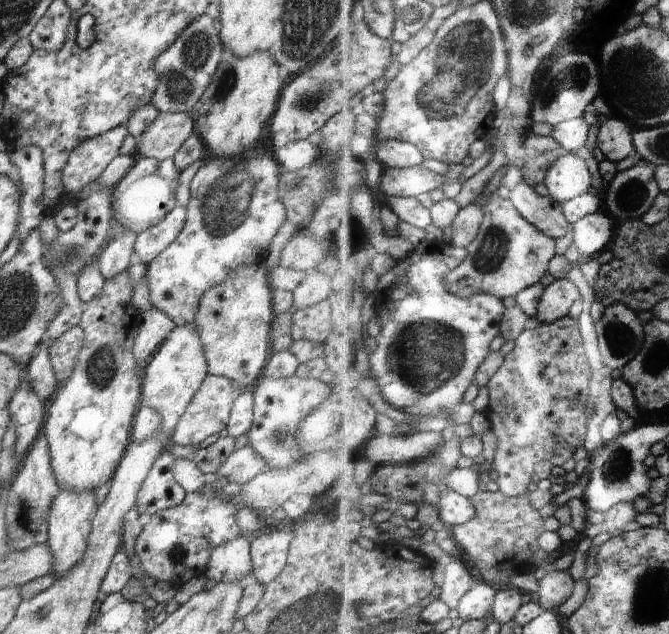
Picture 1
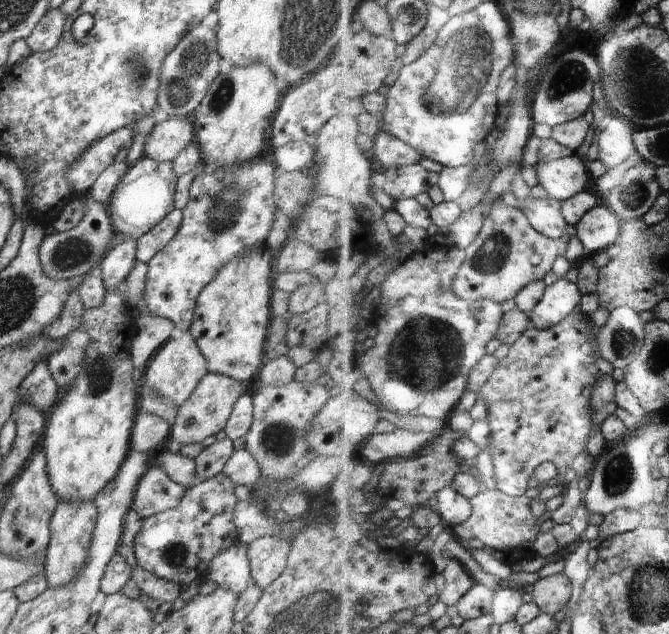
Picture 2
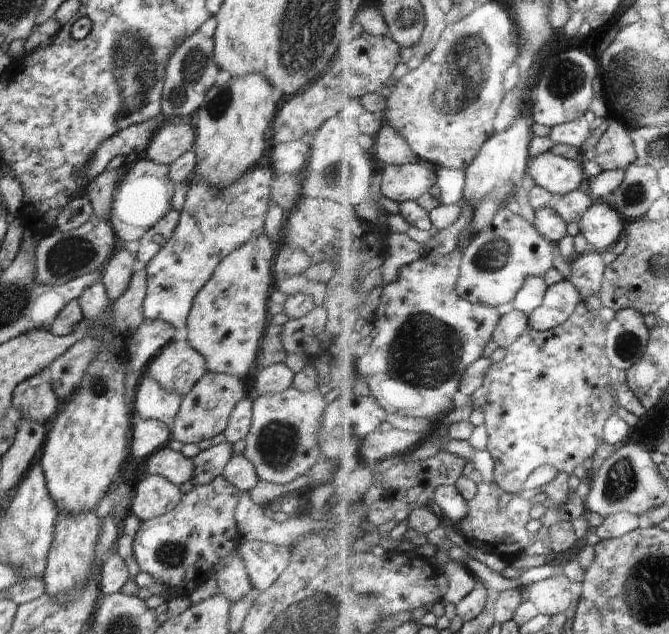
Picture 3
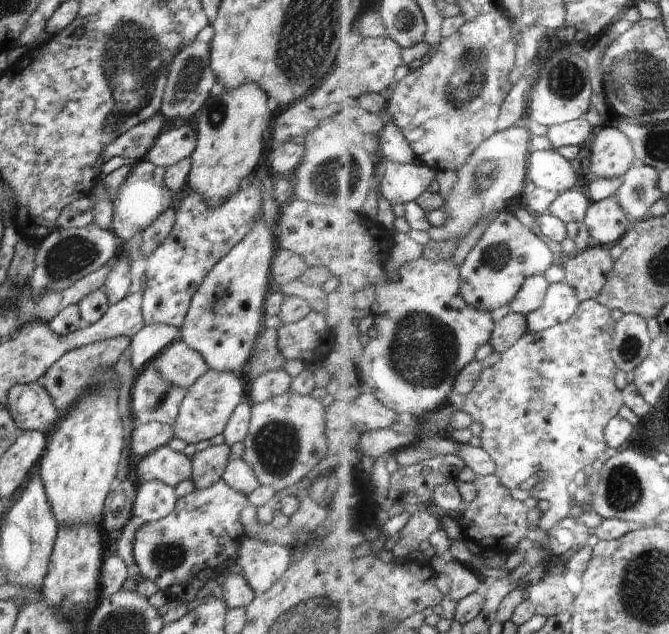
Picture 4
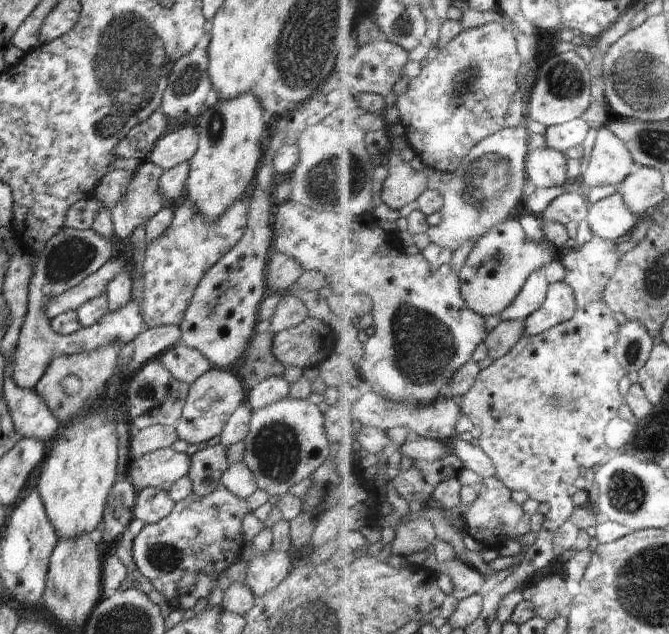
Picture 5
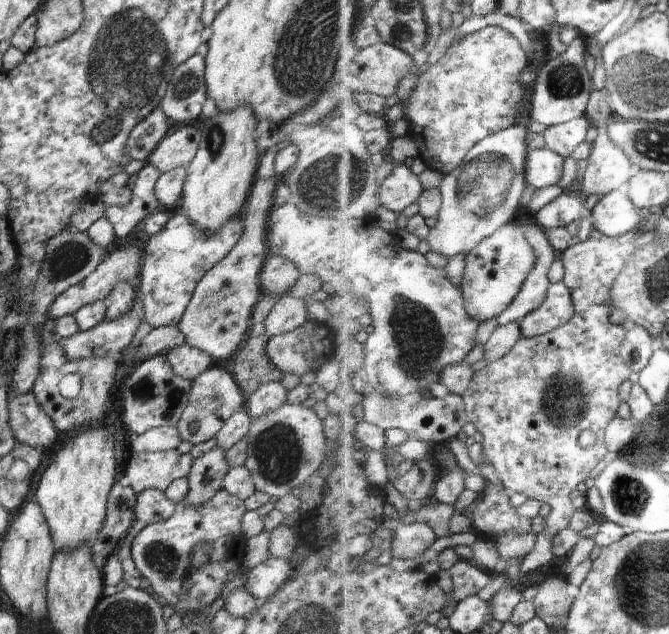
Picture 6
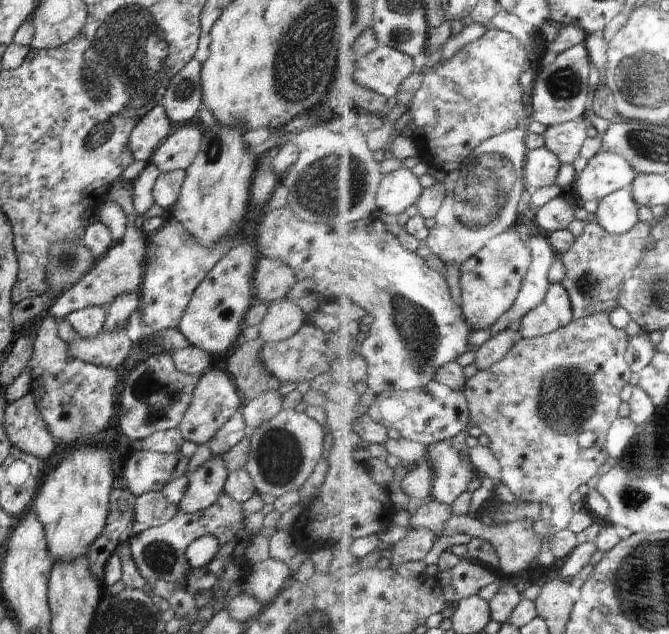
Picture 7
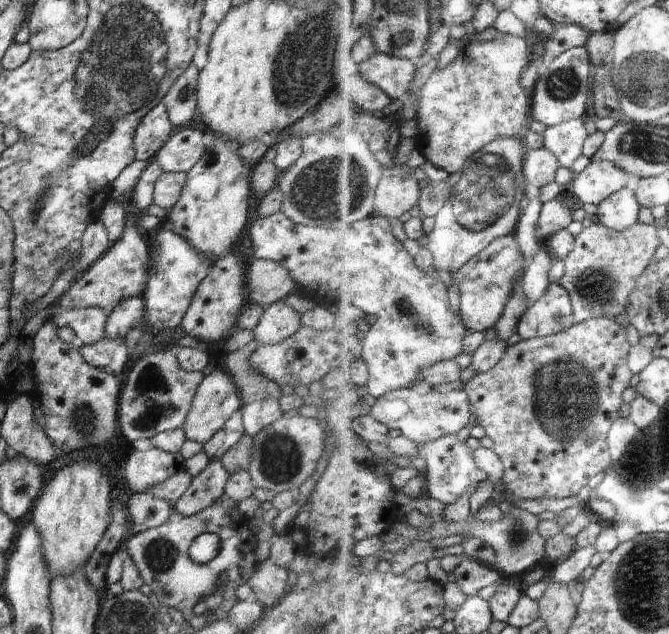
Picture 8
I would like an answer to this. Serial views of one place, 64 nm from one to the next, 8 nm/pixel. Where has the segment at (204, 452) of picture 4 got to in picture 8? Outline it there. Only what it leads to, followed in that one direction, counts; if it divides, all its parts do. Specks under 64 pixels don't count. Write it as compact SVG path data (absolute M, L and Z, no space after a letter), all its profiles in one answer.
M210 461L204 471L192 477L190 486L184 491L184 494L172 503L173 510L187 517L198 514L225 493L223 490L228 479L229 474L221 461Z

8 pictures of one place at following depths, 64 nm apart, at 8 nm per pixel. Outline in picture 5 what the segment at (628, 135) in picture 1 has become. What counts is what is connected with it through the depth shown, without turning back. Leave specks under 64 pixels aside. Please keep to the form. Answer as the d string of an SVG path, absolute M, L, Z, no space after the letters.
M608 126L598 130L590 165L581 179L585 191L610 185L616 186L636 172L638 163L626 143Z

